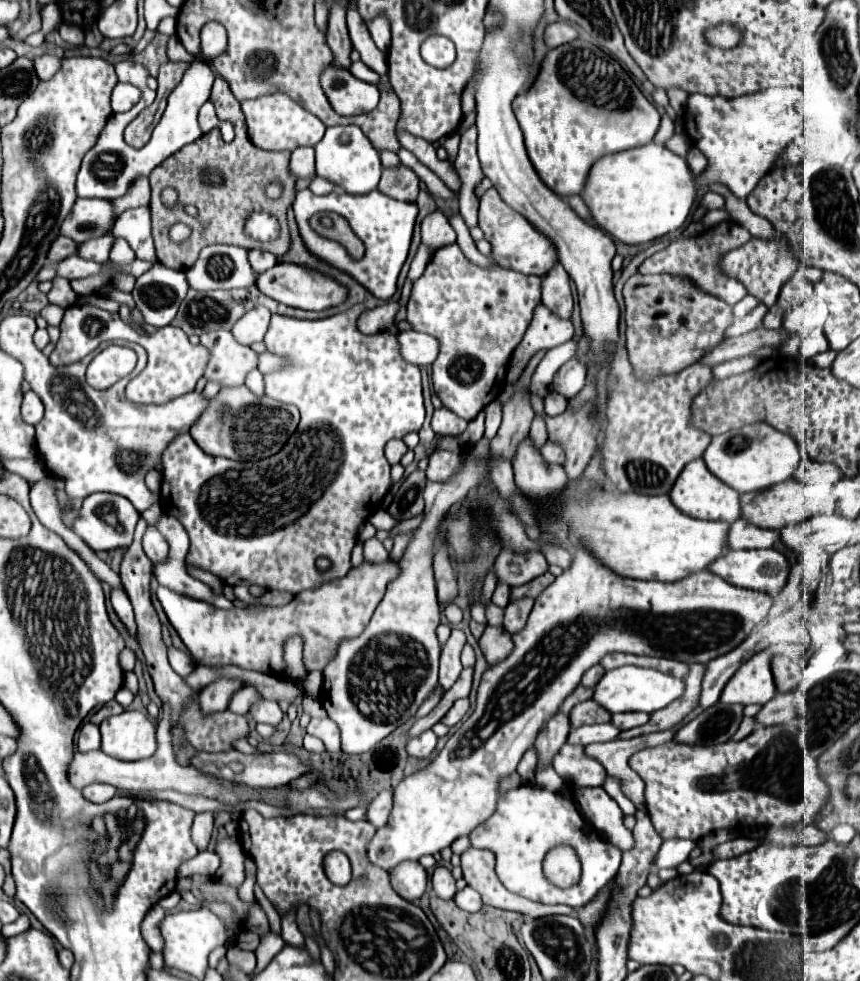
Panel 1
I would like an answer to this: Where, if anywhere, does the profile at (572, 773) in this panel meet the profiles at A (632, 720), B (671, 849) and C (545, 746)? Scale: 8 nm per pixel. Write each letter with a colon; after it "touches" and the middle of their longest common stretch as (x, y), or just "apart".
A: apart
B: apart
C: touches (557, 753)

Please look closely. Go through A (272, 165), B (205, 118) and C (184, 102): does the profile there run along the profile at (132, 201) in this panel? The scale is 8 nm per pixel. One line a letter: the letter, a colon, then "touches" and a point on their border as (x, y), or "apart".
A: touches (150, 190)
B: apart
C: touches (129, 187)

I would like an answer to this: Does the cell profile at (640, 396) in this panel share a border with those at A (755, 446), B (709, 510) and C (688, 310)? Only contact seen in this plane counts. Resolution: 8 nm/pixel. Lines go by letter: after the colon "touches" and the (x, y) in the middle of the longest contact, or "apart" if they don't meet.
A: touches (705, 447)
B: touches (681, 471)
C: touches (655, 375)

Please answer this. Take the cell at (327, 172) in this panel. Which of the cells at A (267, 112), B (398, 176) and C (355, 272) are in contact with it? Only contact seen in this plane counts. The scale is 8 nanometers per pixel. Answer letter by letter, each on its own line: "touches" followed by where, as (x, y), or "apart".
A: touches (321, 137)
B: touches (379, 178)
C: touches (356, 194)

